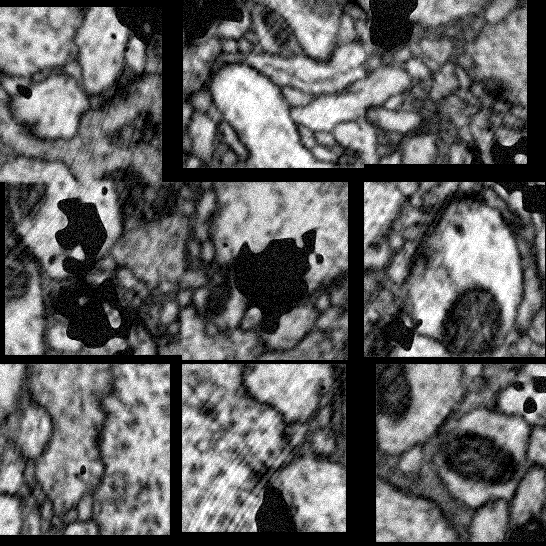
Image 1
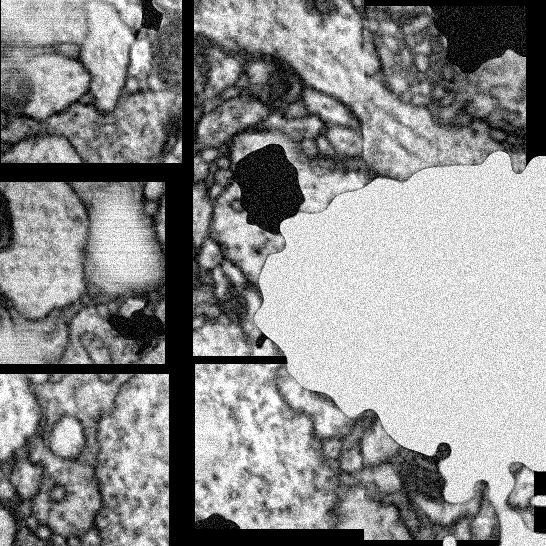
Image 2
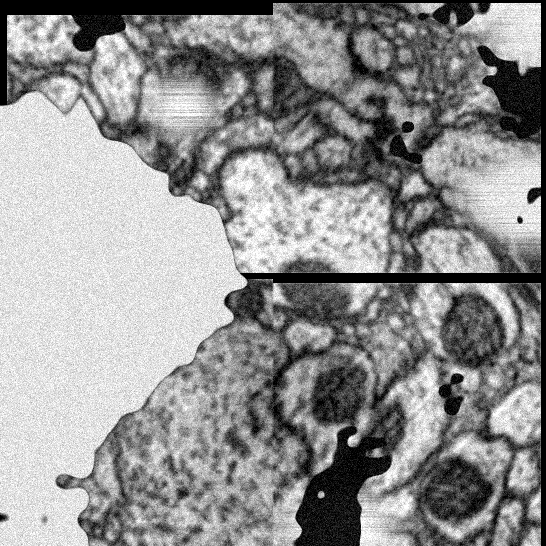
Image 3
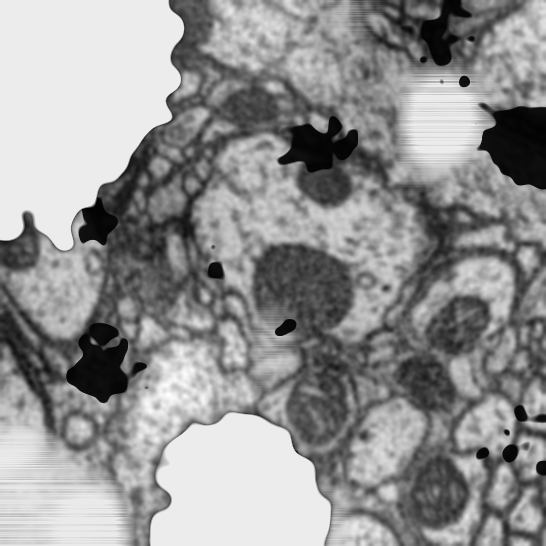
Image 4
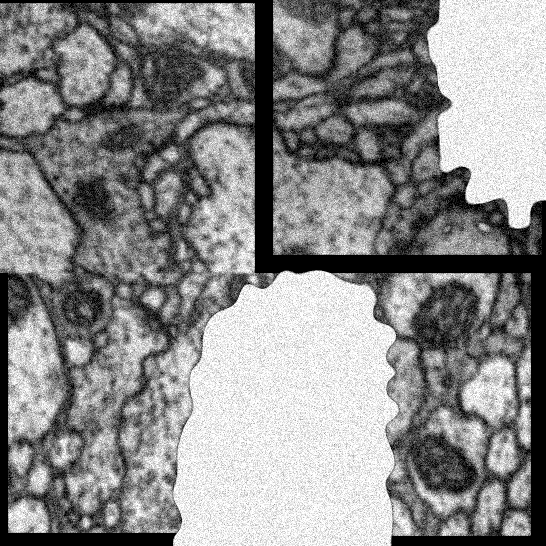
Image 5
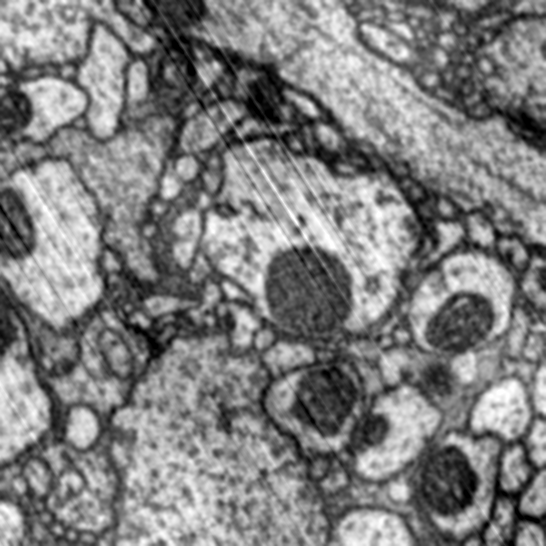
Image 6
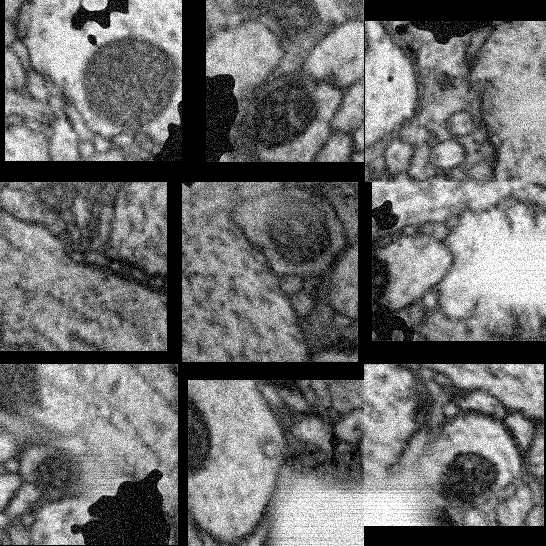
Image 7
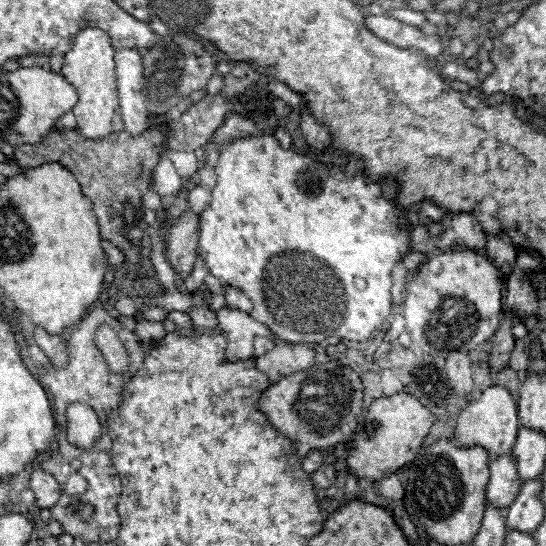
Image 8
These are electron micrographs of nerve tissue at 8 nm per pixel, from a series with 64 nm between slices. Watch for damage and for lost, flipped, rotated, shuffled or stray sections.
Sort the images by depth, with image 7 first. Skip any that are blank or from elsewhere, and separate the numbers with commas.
7, 4, 8, 6, 2, 3, 5, 1

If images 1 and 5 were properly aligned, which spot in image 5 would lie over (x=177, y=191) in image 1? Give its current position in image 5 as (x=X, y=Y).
(x=131, y=217)

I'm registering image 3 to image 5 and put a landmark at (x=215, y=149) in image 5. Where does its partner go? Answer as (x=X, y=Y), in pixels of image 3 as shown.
(x=238, y=173)

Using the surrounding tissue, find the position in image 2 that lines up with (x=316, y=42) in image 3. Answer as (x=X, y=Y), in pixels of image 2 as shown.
(x=319, y=48)

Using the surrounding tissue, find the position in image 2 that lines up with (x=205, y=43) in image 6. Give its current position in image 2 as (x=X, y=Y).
(x=216, y=43)

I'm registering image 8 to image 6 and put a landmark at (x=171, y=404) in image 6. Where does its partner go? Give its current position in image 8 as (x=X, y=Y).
(x=167, y=406)

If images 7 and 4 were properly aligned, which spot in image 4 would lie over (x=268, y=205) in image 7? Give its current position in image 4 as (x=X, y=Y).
(x=289, y=393)

